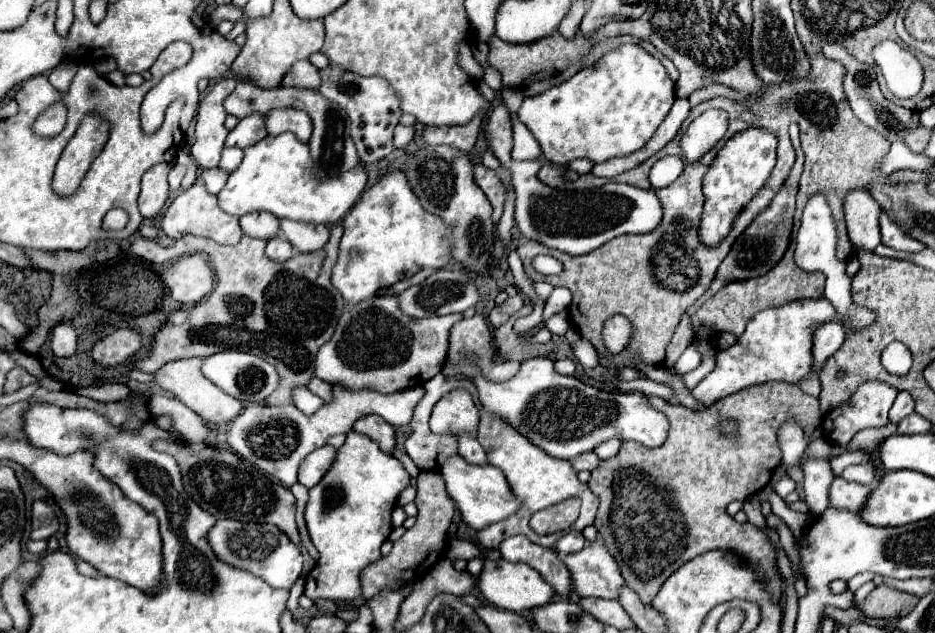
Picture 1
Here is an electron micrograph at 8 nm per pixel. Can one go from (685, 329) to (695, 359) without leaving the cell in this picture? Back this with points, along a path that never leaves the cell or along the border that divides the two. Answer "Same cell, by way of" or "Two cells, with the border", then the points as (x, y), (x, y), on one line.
Two cells, with the border (674, 367), (674, 365), (677, 363), (677, 360), (679, 359), (679, 356), (681, 356), (681, 354), (692, 343), (694, 343)

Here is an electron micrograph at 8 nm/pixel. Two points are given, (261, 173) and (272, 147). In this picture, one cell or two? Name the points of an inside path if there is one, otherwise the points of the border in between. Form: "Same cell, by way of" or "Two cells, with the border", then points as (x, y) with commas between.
Same cell, by way of (268, 168)

